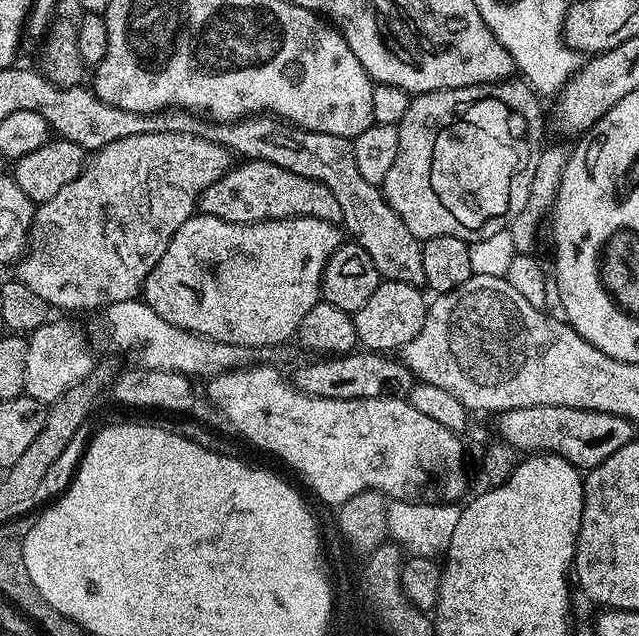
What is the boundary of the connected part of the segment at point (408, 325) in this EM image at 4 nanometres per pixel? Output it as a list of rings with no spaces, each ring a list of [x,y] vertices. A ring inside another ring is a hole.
[[[382,279],[375,294],[371,294],[367,302],[363,302],[358,312],[352,313],[358,345],[370,352],[393,354],[404,344],[411,342],[411,338],[419,334],[425,321],[427,299],[424,295],[426,293],[414,284]]]

